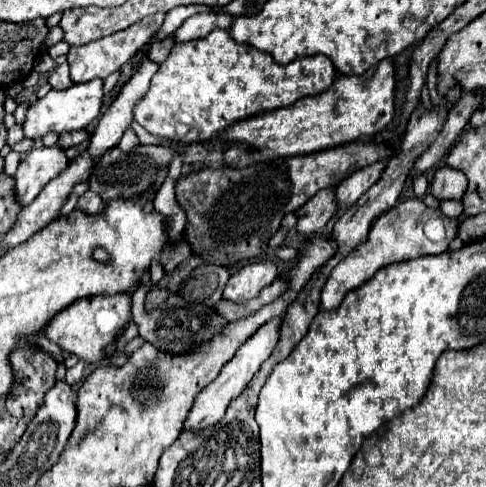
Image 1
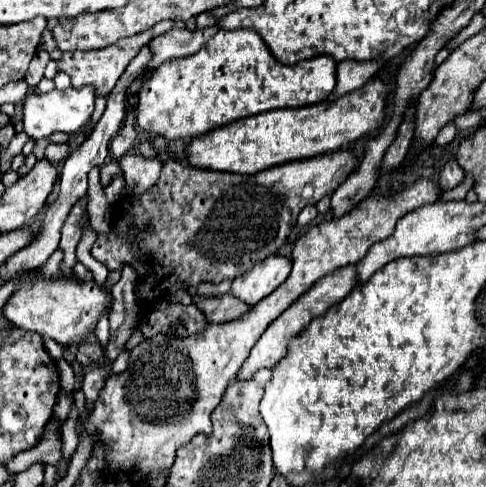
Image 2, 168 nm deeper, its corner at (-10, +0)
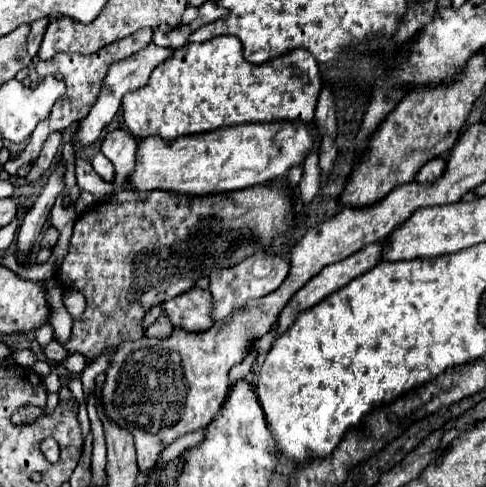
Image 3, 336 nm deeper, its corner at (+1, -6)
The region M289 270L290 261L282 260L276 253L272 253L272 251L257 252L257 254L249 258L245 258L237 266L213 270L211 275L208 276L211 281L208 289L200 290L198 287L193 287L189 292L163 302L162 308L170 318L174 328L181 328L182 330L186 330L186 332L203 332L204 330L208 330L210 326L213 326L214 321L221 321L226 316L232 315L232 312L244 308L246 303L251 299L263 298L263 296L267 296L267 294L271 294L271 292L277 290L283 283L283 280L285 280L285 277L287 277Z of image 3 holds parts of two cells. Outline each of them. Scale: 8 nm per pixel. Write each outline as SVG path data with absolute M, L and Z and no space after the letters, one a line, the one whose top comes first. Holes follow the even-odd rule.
M272 251L257 252L232 268L213 270L208 276L211 281L208 290L213 295L213 319L221 321L232 312L244 308L251 299L263 298L281 286L290 270L290 261L282 260Z
M193 287L189 292L162 303L174 328L186 332L203 332L213 326L213 295L208 289Z

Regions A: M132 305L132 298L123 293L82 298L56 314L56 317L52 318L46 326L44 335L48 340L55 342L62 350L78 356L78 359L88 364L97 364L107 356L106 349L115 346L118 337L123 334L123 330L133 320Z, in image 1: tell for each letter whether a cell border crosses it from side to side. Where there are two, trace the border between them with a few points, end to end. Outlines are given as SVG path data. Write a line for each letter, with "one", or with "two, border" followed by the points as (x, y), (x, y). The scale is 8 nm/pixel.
A: one

